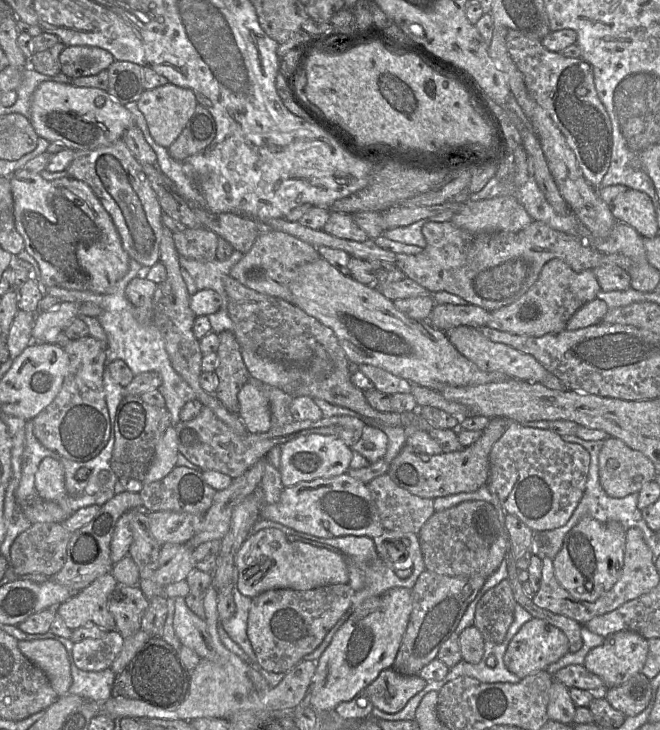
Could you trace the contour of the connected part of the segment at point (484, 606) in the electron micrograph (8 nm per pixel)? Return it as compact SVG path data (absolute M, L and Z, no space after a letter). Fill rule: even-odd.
M508 579L485 593L477 604L474 626L485 641L501 643L514 620L516 601Z

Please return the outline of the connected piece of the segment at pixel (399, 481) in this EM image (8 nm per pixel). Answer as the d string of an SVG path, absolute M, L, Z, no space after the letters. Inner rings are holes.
M505 418L490 419L481 437L472 445L457 452L427 455L405 445L390 463L387 475L396 485L420 498L436 499L476 491L486 485L490 451L510 423L511 421Z

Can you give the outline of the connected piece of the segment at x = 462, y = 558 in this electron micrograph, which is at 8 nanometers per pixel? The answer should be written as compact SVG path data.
M465 501L435 512L418 533L425 570L451 577L481 575L490 577L509 551L509 538L492 504Z

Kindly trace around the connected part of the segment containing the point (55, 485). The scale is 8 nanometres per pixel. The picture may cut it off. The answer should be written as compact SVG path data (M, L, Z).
M55 458L41 460L35 473L35 488L43 500L59 502L66 498L65 473L63 465Z

